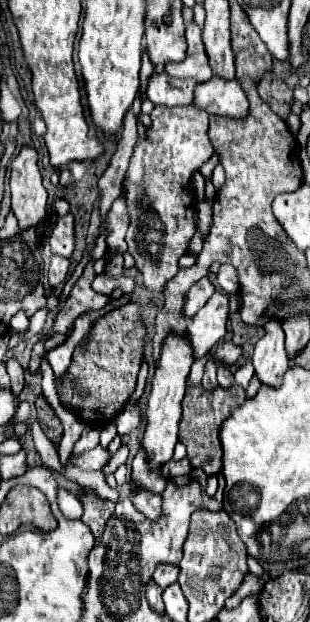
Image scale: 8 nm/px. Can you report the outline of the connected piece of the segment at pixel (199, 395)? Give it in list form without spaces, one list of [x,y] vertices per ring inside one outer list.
[[[233,384],[231,388],[215,388],[205,390],[201,386],[187,386],[185,398],[183,398],[183,416],[179,422],[179,440],[187,448],[187,458],[193,468],[201,468],[207,476],[217,474],[221,470],[221,440],[219,430],[221,422],[233,412],[233,408],[241,406],[245,402],[245,390],[239,384]]]

